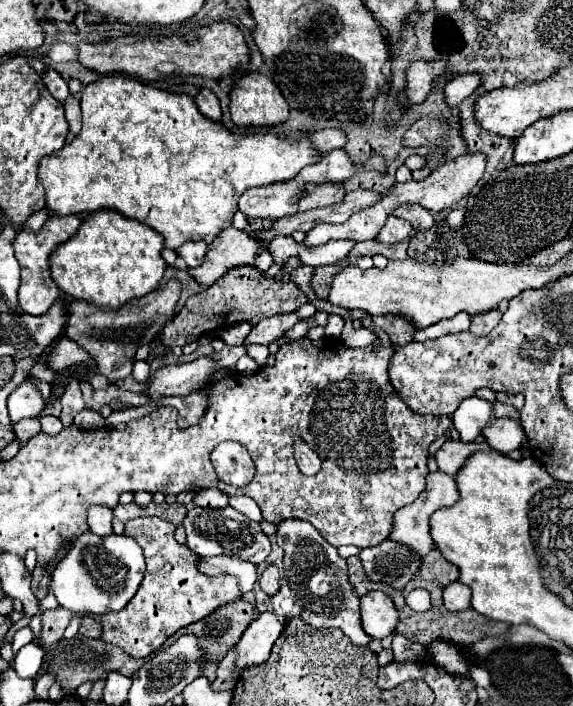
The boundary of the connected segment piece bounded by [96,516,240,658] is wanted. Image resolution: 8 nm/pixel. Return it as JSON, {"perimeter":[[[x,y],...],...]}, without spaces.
{"perimeter":[[[154,516],[134,518],[128,520],[124,526],[124,534],[134,538],[144,550],[146,574],[140,590],[124,610],[96,616],[96,620],[104,626],[104,642],[122,648],[134,658],[144,658],[156,652],[176,630],[198,622],[214,612],[218,606],[240,598],[238,578],[232,575],[211,579],[204,576],[198,570],[200,556],[196,556],[196,552],[192,552],[188,546],[182,546],[174,540],[174,524],[170,524],[168,520],[160,520]]]}

